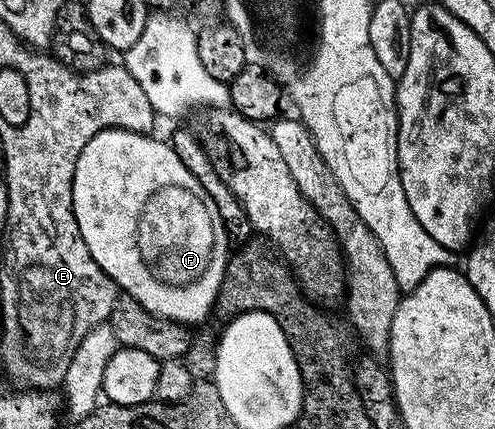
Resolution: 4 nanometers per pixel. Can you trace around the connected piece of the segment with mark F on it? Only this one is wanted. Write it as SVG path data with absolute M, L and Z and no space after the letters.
M107 128L103 132L98 132L93 138L89 138L85 150L81 150L77 158L77 170L73 174L73 214L77 218L81 238L85 246L89 246L89 254L93 254L93 260L101 266L101 270L109 274L109 278L114 281L120 293L141 302L141 306L145 306L145 310L149 310L154 316L164 316L177 324L192 326L191 324L201 323L210 314L211 308L213 312L213 305L219 299L221 282L229 259L229 251L227 252L229 237L221 222L221 214L217 214L217 202L213 202L213 198L205 194L205 186L201 186L201 182L197 182L197 178L193 178L193 174L185 170L181 158L177 158L177 154L166 139L154 140L153 137L154 135L141 132Z

